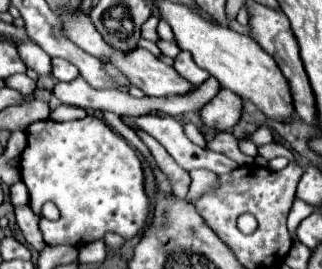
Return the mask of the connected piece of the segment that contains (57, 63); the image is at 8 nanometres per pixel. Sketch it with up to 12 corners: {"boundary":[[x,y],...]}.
{"boundary":[[52,58],[52,76],[60,82],[74,80],[78,68]]}

